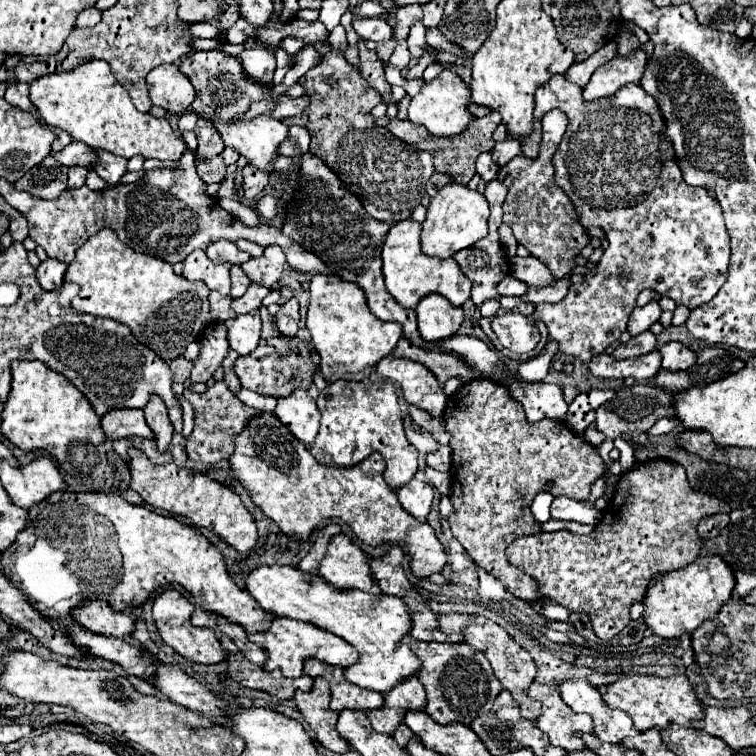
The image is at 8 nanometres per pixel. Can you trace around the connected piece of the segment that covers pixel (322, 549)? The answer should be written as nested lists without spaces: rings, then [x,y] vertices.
[[[330,525],[324,533],[320,533],[318,541],[316,541],[314,547],[312,547],[312,553],[308,553],[308,555],[300,561],[300,571],[318,575],[318,565],[320,565],[320,561],[324,559],[324,553],[326,553],[326,543],[328,543],[330,535],[334,535],[334,533],[340,533],[340,527],[338,527],[338,525]]]

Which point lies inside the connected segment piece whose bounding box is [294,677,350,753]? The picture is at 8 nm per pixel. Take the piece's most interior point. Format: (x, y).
(315, 705)

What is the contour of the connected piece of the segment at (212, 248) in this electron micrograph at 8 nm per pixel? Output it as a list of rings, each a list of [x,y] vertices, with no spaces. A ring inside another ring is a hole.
[[[218,241],[218,243],[214,243],[214,245],[208,245],[206,255],[210,257],[212,263],[230,263],[230,265],[234,265],[234,263],[244,263],[244,261],[250,259],[248,253],[240,251],[240,249],[236,247],[236,243],[230,243],[230,241]]]

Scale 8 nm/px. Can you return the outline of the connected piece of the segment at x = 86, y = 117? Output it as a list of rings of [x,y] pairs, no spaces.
[[[94,59],[94,61],[88,61],[80,67],[76,67],[74,71],[40,77],[38,81],[30,83],[30,99],[38,107],[38,115],[48,125],[54,125],[54,127],[68,131],[74,141],[82,141],[90,147],[106,149],[106,151],[110,151],[114,155],[122,155],[126,159],[130,159],[134,155],[142,155],[144,159],[154,157],[154,159],[162,159],[162,161],[166,161],[166,159],[176,161],[186,151],[186,143],[172,131],[172,127],[166,119],[156,119],[150,113],[140,113],[134,107],[130,95],[126,93],[126,89],[122,85],[118,85],[118,81],[112,75],[110,65],[106,61]]]

